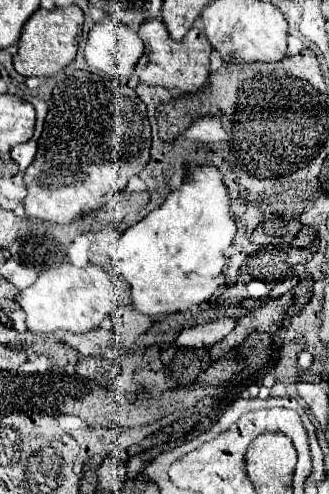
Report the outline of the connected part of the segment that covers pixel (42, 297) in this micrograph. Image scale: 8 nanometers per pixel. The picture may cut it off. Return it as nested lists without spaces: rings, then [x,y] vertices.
[[[64,261],[48,267],[30,289],[24,289],[18,295],[18,303],[24,309],[26,325],[32,331],[92,331],[122,303],[122,291],[114,287],[112,277],[102,267],[88,265],[78,269],[70,261]]]

